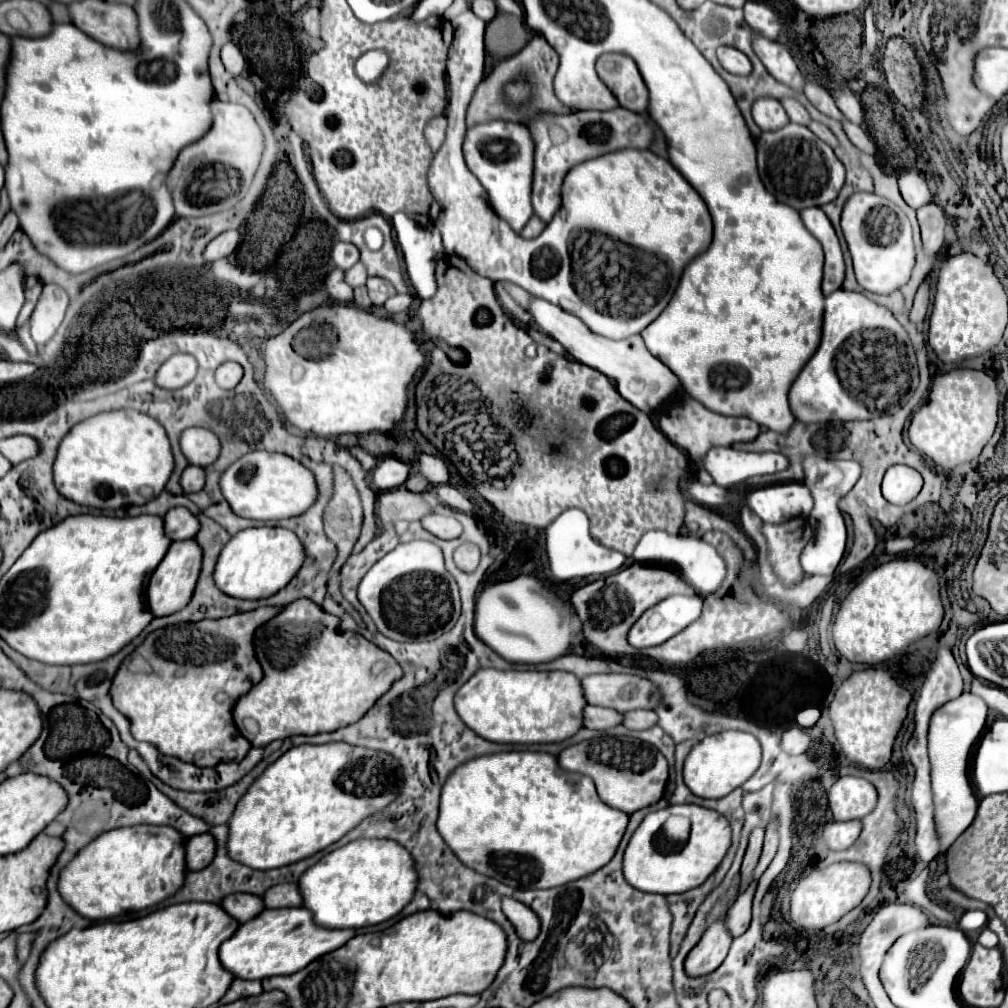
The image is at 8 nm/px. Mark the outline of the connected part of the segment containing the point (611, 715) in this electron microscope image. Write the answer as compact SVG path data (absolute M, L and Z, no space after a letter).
M586 705L584 707L584 727L588 729L608 729L622 723L622 715L614 709Z

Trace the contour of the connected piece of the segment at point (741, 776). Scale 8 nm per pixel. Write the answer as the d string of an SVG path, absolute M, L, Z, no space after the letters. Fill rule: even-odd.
M722 731L708 735L692 747L684 761L684 783L698 797L718 799L740 787L760 765L760 743L744 731Z

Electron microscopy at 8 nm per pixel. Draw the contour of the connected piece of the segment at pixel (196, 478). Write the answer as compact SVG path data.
M188 465L182 475L180 475L180 487L184 489L184 493L196 493L204 487L204 469L196 467L196 465Z

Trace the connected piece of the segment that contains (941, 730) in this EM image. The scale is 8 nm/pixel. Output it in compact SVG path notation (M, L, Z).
M962 693L958 699L948 701L934 711L928 729L928 755L932 765L932 793L934 793L934 821L940 851L944 853L974 821L978 799L970 787L966 767L972 743L978 739L986 725L986 703L972 693Z

